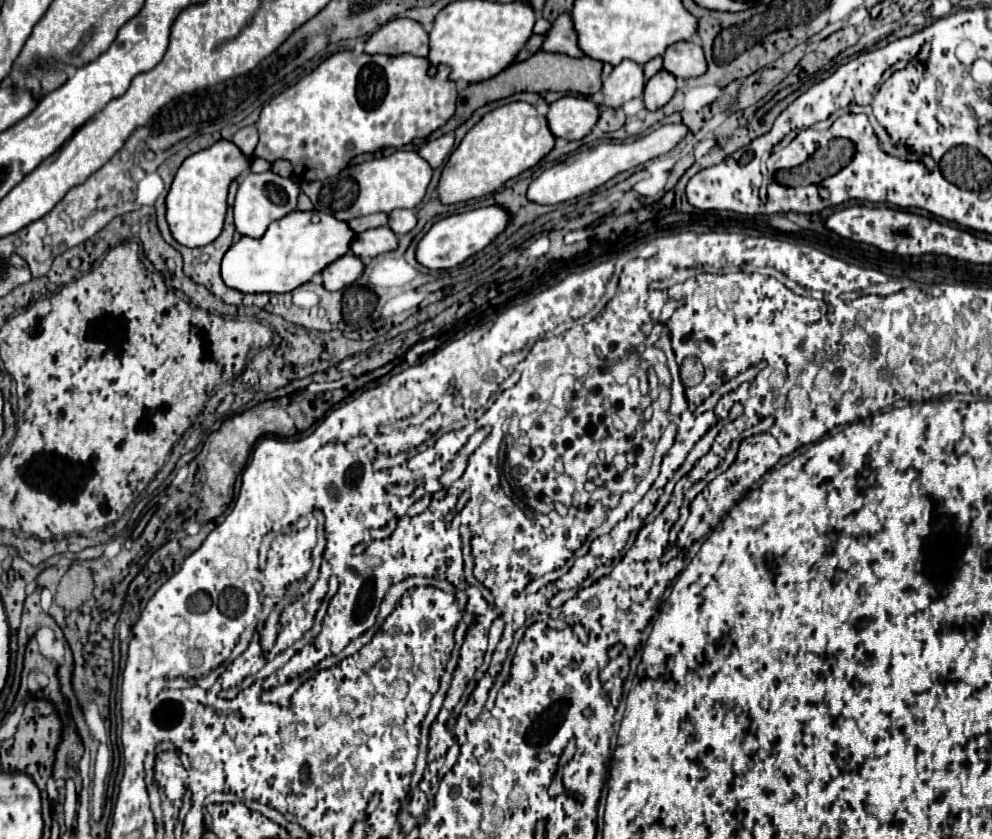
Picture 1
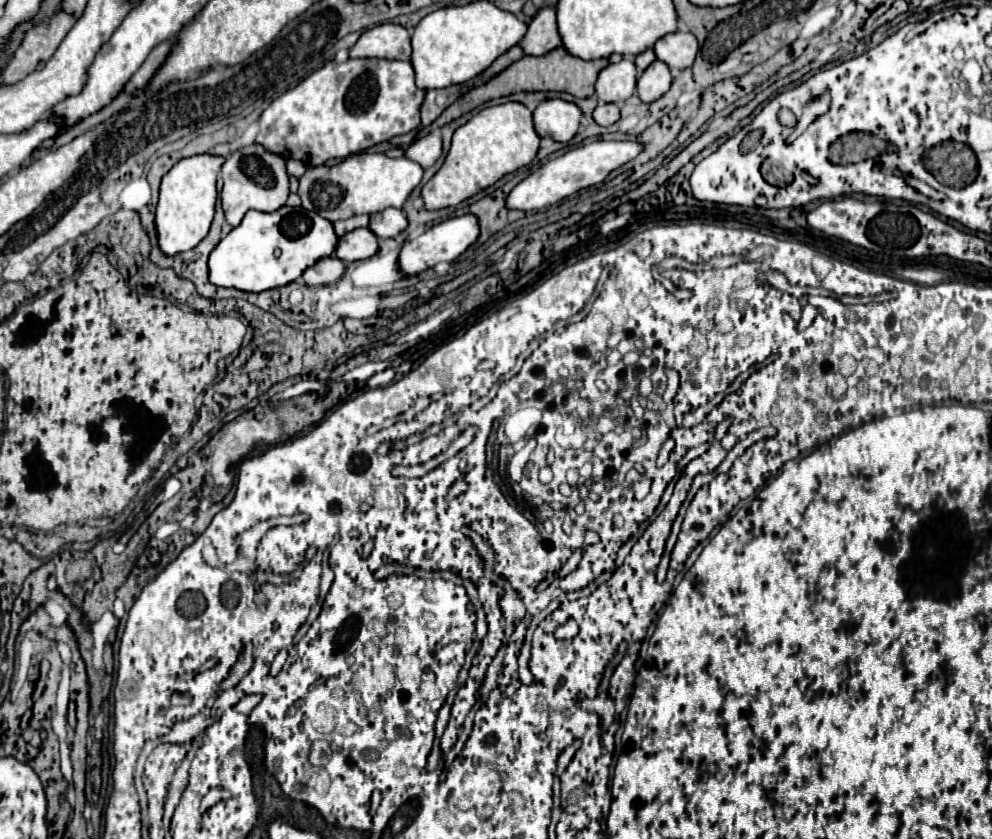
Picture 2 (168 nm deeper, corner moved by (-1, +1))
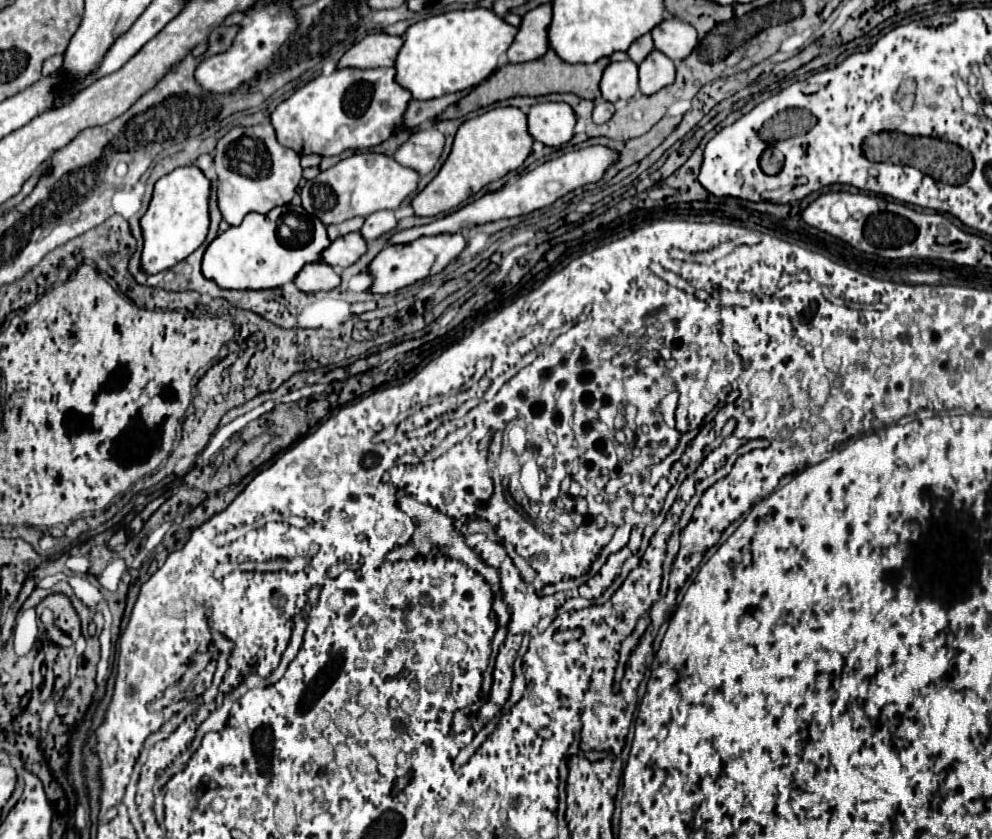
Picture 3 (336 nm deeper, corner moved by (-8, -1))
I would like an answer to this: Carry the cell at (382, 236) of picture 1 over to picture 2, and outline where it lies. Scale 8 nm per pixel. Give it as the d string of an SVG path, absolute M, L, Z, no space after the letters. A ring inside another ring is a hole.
M354 229L338 239L334 255L346 263L368 259L378 251L378 237L370 229Z

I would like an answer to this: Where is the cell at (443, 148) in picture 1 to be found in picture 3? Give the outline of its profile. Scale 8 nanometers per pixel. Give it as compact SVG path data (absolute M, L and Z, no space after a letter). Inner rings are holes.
M425 127L421 131L417 131L407 143L403 143L397 153L395 153L395 159L405 165L405 167L411 167L415 169L417 173L425 175L429 173L435 163L439 161L441 157L441 151L443 151L443 145L445 145L445 137L441 131L437 131L435 127Z

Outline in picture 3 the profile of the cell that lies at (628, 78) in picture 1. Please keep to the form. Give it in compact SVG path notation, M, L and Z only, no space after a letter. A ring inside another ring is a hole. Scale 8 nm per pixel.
M627 59L621 63L611 63L601 79L601 93L605 101L619 101L631 99L637 93L637 65Z

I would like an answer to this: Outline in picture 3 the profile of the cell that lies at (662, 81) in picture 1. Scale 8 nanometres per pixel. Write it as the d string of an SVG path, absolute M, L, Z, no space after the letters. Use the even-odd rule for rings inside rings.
M653 51L639 65L639 89L643 95L653 95L675 81L675 63L661 51Z

